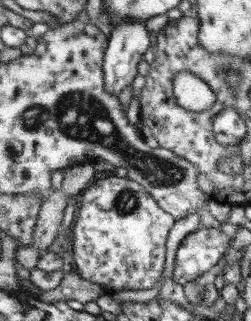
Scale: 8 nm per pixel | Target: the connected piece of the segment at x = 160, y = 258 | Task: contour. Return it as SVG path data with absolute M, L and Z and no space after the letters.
M124 172L95 180L84 190L70 256L78 275L102 285L110 293L149 290L161 280L167 238L176 219L162 210L152 195Z

